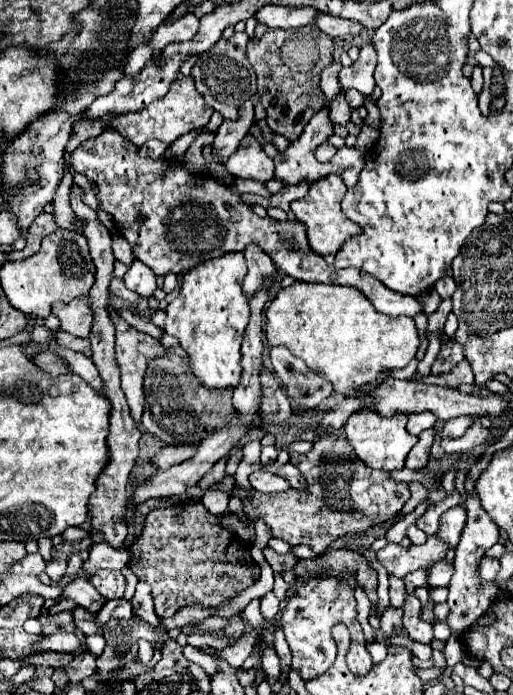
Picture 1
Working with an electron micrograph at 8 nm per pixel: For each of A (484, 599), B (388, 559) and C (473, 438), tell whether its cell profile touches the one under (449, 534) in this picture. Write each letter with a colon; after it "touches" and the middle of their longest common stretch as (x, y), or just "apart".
A: touches (463, 527)
B: touches (443, 540)
C: apart

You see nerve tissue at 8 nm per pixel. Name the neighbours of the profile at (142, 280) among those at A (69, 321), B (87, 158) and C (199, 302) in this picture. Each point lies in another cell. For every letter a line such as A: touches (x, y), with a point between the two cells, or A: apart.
A: apart
B: touches (147, 266)
C: apart

